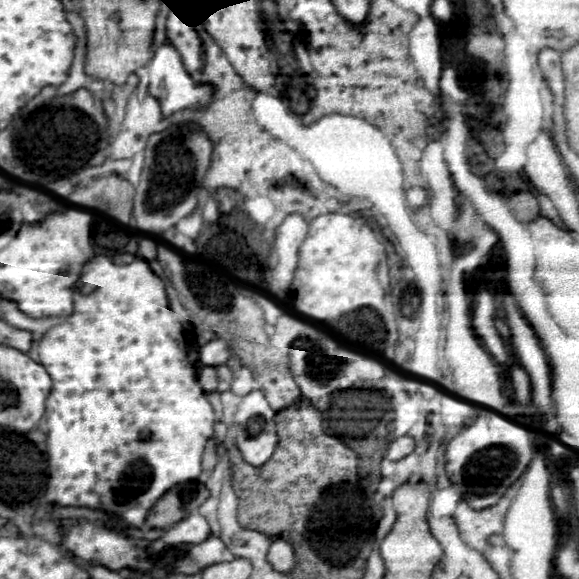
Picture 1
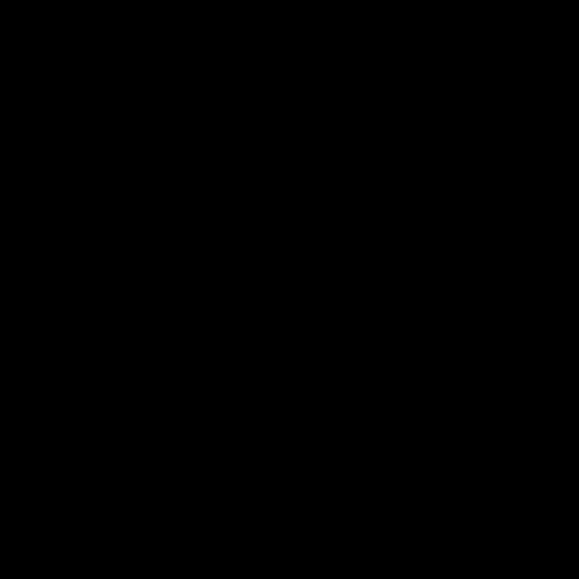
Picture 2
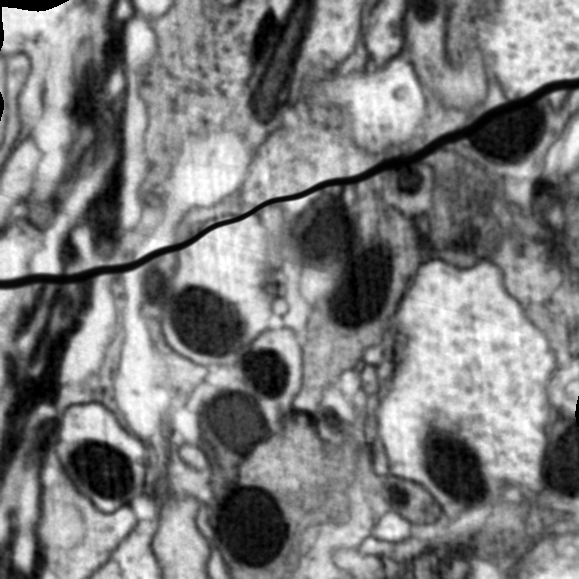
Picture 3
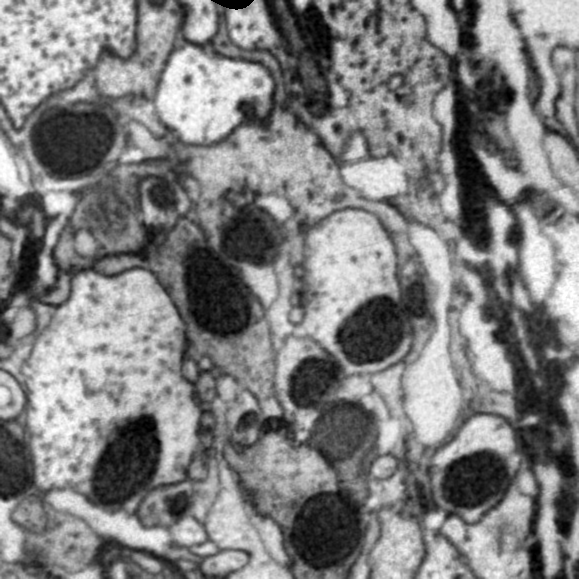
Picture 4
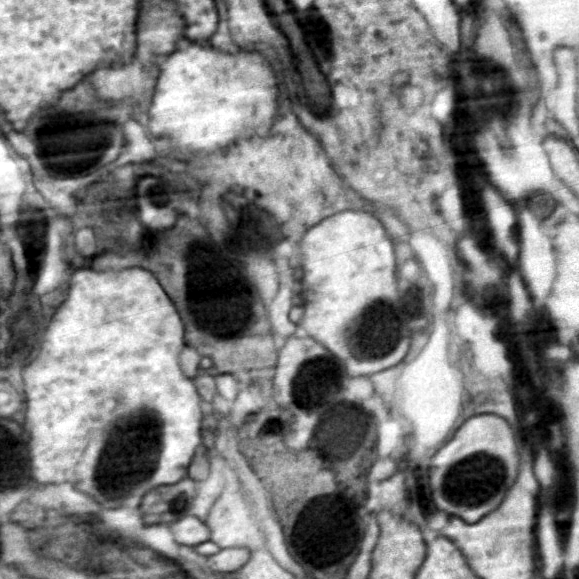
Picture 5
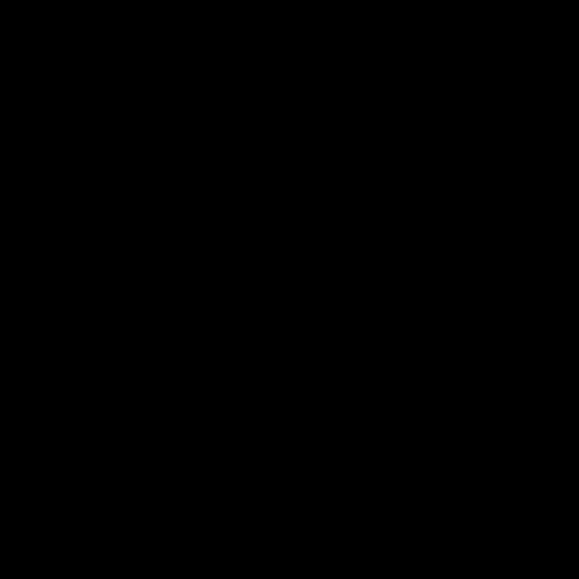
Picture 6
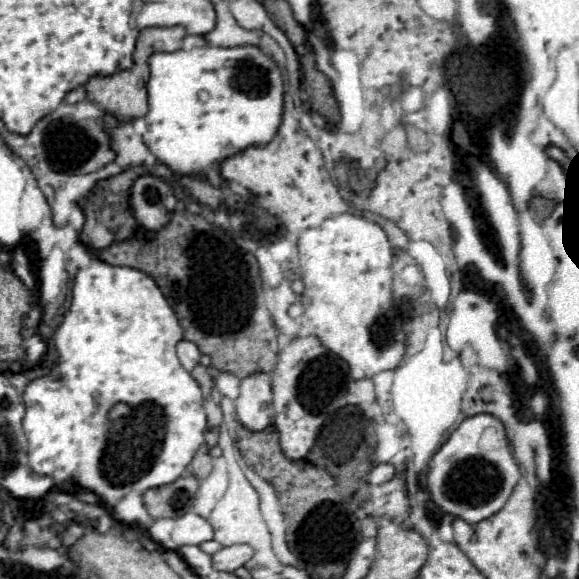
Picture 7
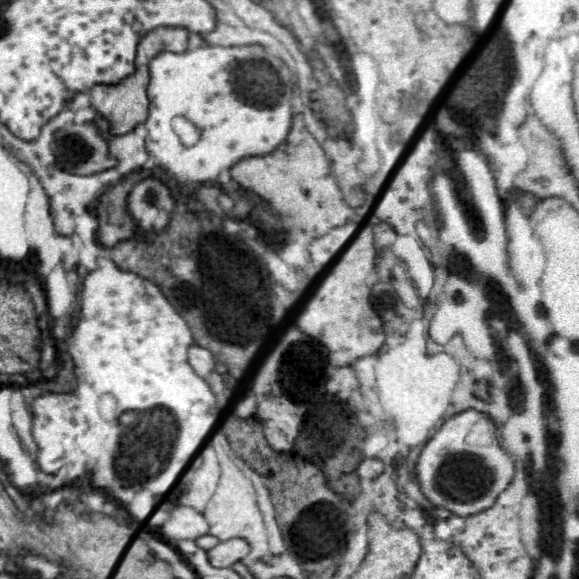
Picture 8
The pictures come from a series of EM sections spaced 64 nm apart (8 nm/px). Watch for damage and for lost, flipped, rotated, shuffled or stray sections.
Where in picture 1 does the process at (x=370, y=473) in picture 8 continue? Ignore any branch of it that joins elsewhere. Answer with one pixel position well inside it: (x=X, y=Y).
(x=403, y=446)

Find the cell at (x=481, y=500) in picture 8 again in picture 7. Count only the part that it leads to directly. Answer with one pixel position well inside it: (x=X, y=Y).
(x=473, y=483)

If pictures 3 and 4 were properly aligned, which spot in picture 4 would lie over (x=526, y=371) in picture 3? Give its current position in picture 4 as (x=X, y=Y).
(x=51, y=376)

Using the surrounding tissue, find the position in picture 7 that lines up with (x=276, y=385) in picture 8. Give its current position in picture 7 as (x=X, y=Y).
(x=296, y=398)

